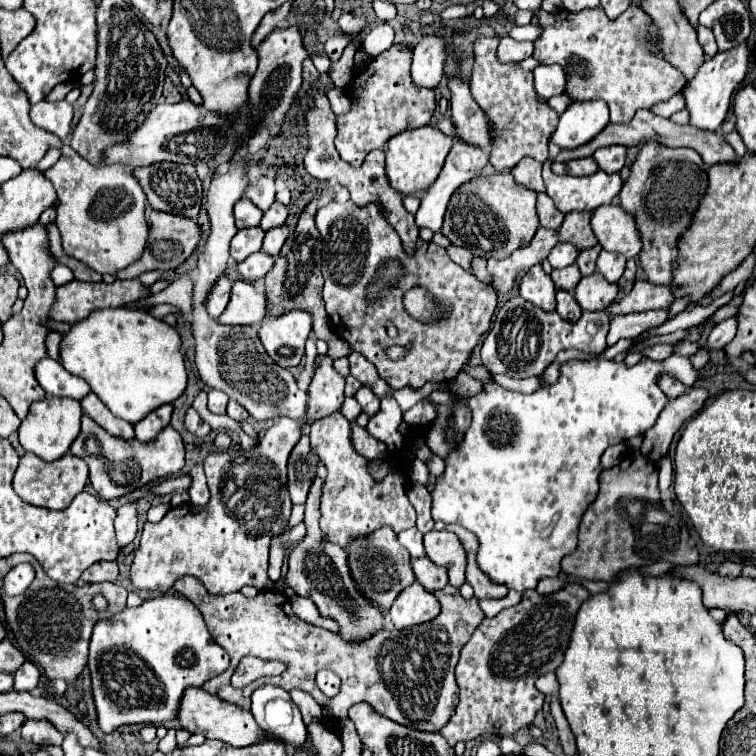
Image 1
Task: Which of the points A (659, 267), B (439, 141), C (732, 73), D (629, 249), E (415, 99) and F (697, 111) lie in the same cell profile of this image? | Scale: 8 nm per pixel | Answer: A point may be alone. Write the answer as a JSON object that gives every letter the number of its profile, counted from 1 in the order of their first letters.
{"A":1,"B":2,"C":3,"D":4,"E":5,"F":3}

